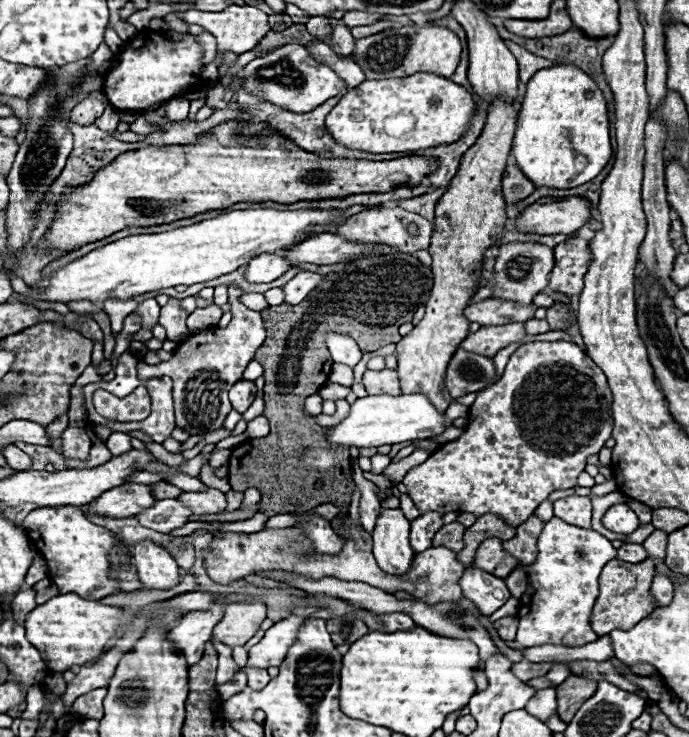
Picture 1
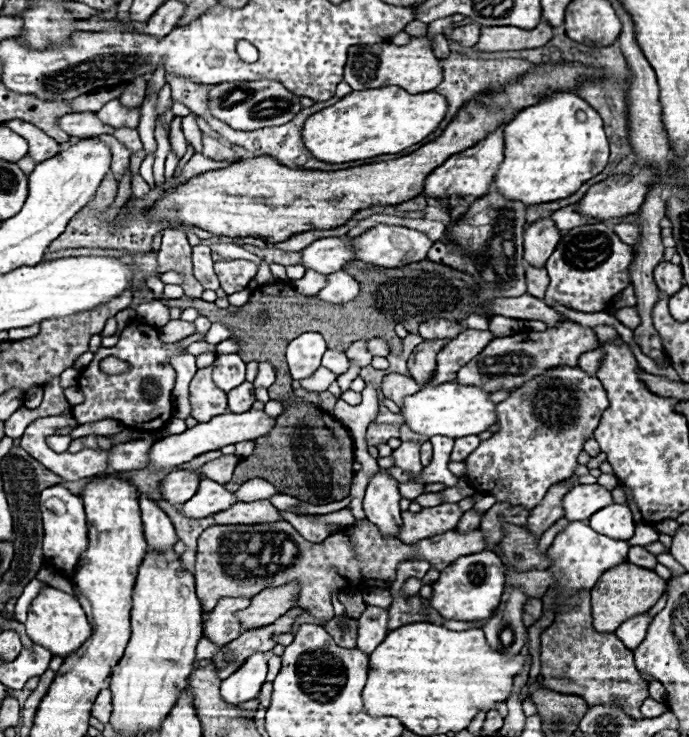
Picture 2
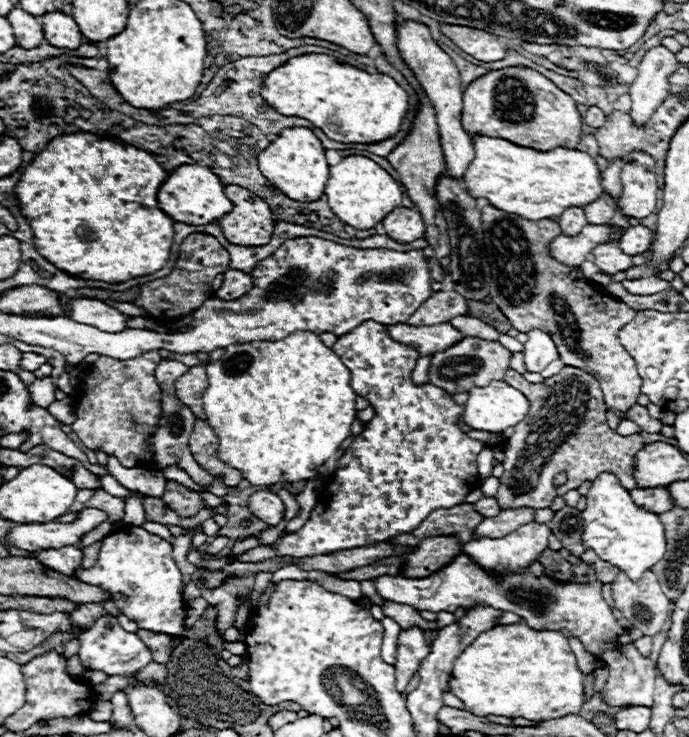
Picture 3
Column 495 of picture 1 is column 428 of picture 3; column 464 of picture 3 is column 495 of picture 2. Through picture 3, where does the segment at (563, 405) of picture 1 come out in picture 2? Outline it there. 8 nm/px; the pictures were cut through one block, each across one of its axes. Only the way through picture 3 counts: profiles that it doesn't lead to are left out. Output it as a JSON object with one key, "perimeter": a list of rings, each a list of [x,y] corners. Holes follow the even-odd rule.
{"perimeter":[[[568,366],[552,368],[546,374],[532,378],[522,388],[514,390],[506,402],[500,402],[496,406],[500,430],[492,438],[482,440],[480,446],[468,456],[466,460],[468,482],[478,492],[496,496],[498,502],[506,500],[510,504],[520,504],[532,510],[546,496],[550,486],[562,482],[564,478],[574,476],[574,468],[578,464],[576,456],[582,452],[584,442],[596,430],[606,408],[608,408],[608,398],[600,380],[588,376],[580,368],[568,368]]]}

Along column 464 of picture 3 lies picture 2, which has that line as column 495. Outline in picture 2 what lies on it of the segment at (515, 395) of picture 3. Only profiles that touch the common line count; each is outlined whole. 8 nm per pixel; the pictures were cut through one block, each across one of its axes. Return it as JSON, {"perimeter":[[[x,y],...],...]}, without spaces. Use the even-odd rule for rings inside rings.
{"perimeter":[[[446,382],[436,388],[424,388],[404,400],[404,422],[420,434],[426,436],[448,436],[462,438],[470,434],[480,434],[498,422],[496,402],[490,400],[490,392],[478,386],[462,386],[458,382]]]}

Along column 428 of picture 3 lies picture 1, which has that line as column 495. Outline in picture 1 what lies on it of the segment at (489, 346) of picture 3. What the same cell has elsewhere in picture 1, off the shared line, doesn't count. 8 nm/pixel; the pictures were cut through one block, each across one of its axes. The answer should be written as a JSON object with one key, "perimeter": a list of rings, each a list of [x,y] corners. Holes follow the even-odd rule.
{"perimeter":[[[458,348],[448,364],[444,382],[452,398],[462,398],[470,392],[480,392],[482,388],[490,386],[494,378],[496,378],[496,368],[492,358]]]}

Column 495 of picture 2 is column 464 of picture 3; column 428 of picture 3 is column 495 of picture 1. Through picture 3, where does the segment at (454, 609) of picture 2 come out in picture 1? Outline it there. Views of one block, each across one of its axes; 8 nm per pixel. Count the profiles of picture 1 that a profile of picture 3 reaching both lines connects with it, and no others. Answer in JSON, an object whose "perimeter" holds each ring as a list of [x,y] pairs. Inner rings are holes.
{"perimeter":[[[468,566],[458,584],[462,588],[462,594],[468,600],[472,600],[484,616],[494,614],[510,598],[506,582],[494,574],[480,570],[480,568]]]}

